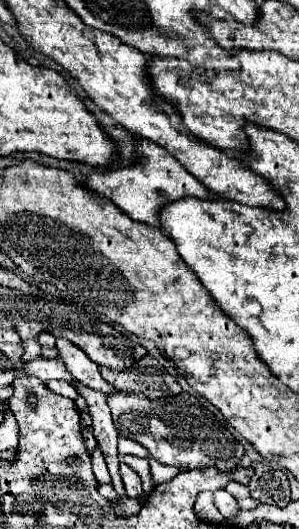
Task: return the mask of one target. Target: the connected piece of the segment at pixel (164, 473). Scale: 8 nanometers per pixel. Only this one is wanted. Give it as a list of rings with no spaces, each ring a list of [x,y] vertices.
[[[149,460],[149,464],[151,464],[151,478],[155,484],[169,482],[171,478],[175,478],[179,474],[179,468],[175,468],[175,466],[163,466],[163,464],[153,462],[153,460]]]

